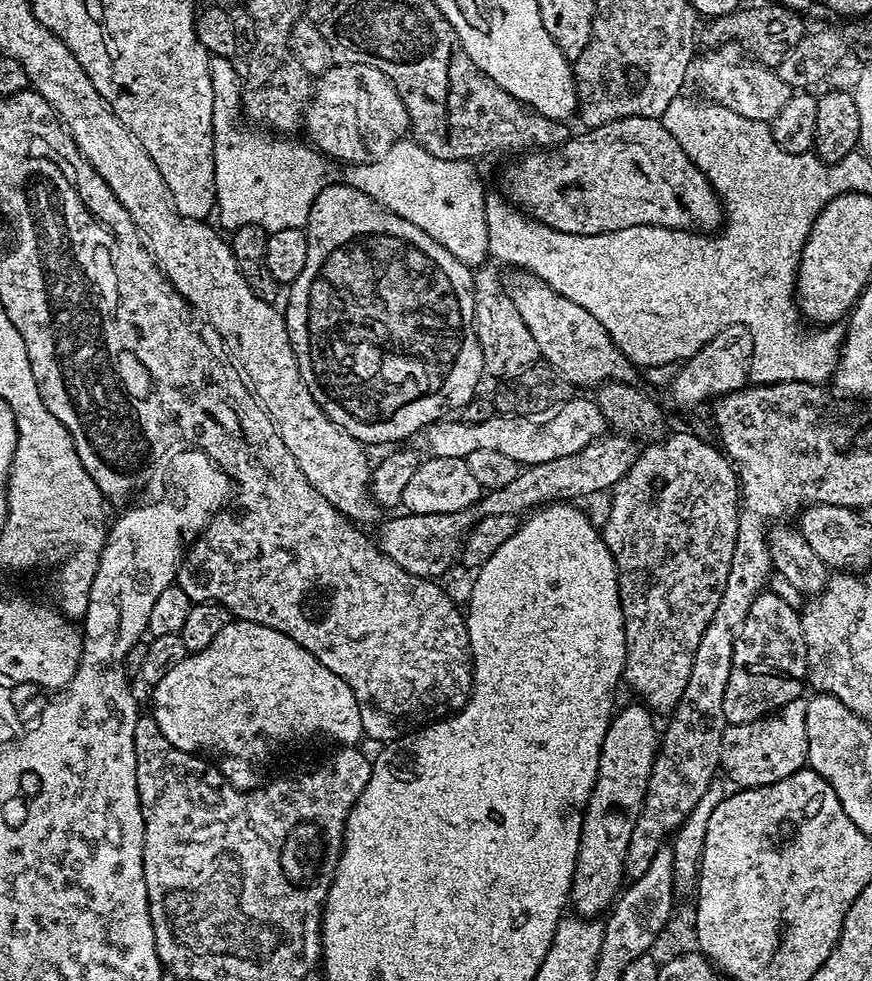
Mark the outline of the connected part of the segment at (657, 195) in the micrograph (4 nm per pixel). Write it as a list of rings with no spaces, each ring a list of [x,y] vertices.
[[[631,116],[630,118],[622,118],[614,122],[606,122],[597,128],[588,128],[584,133],[573,135],[571,140],[567,140],[562,146],[564,152],[564,160],[560,154],[549,154],[544,150],[532,150],[527,153],[525,160],[520,160],[508,172],[508,192],[506,196],[515,207],[523,210],[531,215],[533,220],[541,220],[546,226],[550,226],[554,230],[562,230],[566,234],[582,234],[583,236],[597,236],[603,232],[617,232],[618,230],[626,230],[630,226],[646,226],[647,224],[657,224],[663,228],[683,228],[685,230],[695,230],[701,234],[712,234],[717,231],[724,223],[724,205],[721,204],[719,196],[712,188],[712,183],[706,178],[706,174],[702,174],[702,170],[698,170],[698,166],[694,166],[694,162],[690,162],[690,158],[682,150],[682,146],[678,146],[678,138],[674,138],[674,134],[670,134],[670,130],[666,130],[666,126],[662,126],[662,122],[654,116]]]

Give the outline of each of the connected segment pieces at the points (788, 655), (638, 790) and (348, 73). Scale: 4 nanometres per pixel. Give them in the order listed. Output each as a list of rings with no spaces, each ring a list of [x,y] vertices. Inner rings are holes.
[[[765,590],[750,605],[750,614],[734,642],[734,665],[738,668],[755,666],[760,670],[780,673],[803,681],[808,674],[808,651],[800,612],[774,590]]]
[[[635,703],[626,705],[621,712],[619,709],[613,715],[606,730],[606,738],[602,738],[598,774],[584,811],[578,858],[572,879],[570,908],[580,918],[596,918],[607,913],[626,880],[626,846],[644,805],[658,747],[658,728],[656,732],[652,725],[653,713],[643,703]]]
[[[365,64],[329,67],[315,81],[312,98],[304,110],[302,128],[308,131],[307,139],[325,157],[345,160],[348,166],[369,164],[382,158],[390,146],[405,139],[410,132],[408,111],[392,80],[382,70]]]

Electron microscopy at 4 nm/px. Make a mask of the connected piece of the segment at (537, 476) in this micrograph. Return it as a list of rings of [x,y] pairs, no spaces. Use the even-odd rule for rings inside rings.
[[[605,434],[599,440],[590,442],[590,446],[586,446],[578,454],[566,454],[562,458],[554,458],[554,462],[527,465],[520,471],[518,478],[514,478],[514,482],[506,482],[506,486],[485,491],[466,510],[450,514],[408,512],[404,516],[394,517],[393,520],[385,519],[379,525],[378,547],[395,564],[402,566],[402,570],[415,576],[440,578],[451,566],[452,559],[461,555],[464,537],[481,518],[494,514],[520,516],[551,502],[576,502],[579,501],[579,496],[592,496],[595,492],[604,491],[607,493],[627,476],[638,455],[636,444],[635,439],[624,434]]]

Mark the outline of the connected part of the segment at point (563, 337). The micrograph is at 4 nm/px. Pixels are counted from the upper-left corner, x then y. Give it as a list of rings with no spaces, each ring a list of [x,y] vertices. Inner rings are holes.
[[[517,271],[515,276],[516,284],[506,288],[506,295],[514,302],[518,314],[522,314],[522,322],[526,322],[526,330],[530,330],[543,363],[562,373],[573,386],[599,386],[609,380],[631,384],[637,379],[637,365],[631,364],[626,354],[618,350],[606,328],[588,310],[582,310],[582,306],[568,298],[562,298],[562,294],[536,276],[521,271]]]

